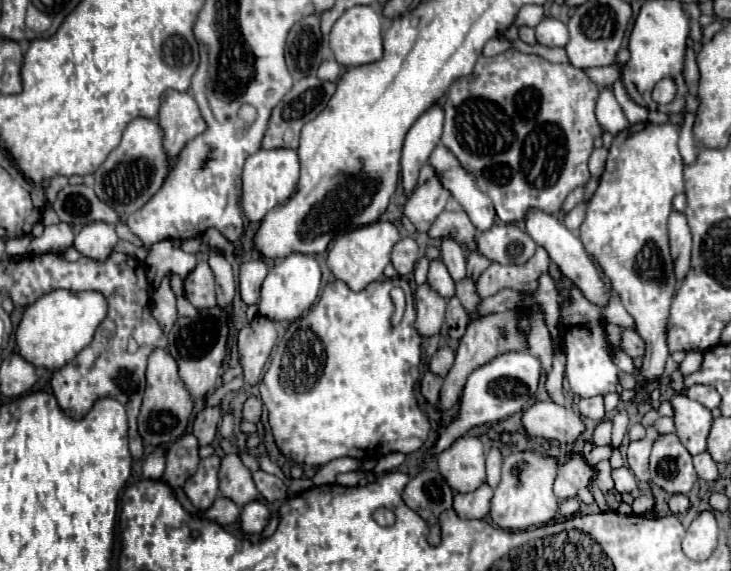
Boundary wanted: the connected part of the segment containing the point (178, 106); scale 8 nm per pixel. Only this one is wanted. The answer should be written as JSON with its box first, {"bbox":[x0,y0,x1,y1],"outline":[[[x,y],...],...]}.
{"bbox":[159,90,205,164],"outline":[[[167,90],[161,98],[159,108],[159,124],[165,132],[163,148],[173,164],[181,148],[205,130],[205,120],[201,118],[199,106],[189,92]]]}

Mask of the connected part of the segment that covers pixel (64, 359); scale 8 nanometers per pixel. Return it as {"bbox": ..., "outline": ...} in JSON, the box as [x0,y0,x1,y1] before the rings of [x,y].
{"bbox":[15,290,107,370],"outline":[[[53,290],[37,298],[27,310],[15,330],[15,342],[21,358],[27,358],[35,368],[59,370],[71,362],[91,340],[107,314],[107,302],[99,292],[69,292]]]}

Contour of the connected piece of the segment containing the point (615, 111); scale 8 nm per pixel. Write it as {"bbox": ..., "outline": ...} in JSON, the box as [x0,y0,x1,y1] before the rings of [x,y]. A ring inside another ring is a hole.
{"bbox":[595,88,629,136],"outline":[[[603,88],[599,92],[597,106],[595,106],[595,114],[597,114],[597,120],[599,120],[601,128],[607,130],[613,136],[629,126],[629,122],[625,120],[623,112],[621,112],[621,106],[617,104],[611,88]]]}

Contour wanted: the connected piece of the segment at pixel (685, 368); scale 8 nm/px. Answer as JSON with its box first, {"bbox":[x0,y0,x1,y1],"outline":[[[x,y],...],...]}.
{"bbox":[679,352,703,376],"outline":[[[689,352],[689,354],[685,356],[685,360],[679,364],[679,370],[683,372],[683,376],[693,374],[695,370],[699,370],[701,360],[703,360],[703,354],[701,354],[701,352]]]}

